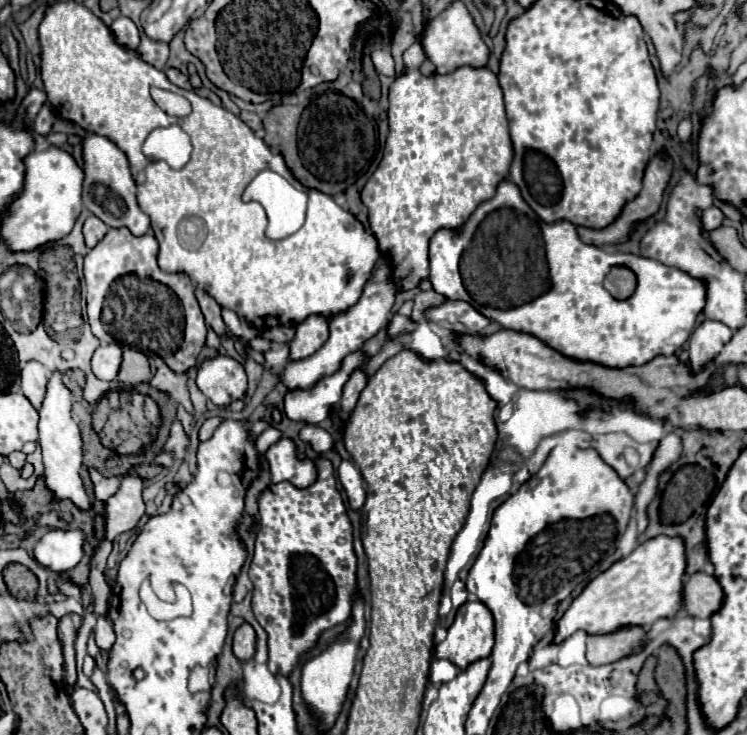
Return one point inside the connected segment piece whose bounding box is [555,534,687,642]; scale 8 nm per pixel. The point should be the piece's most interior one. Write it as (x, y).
(647, 585)

